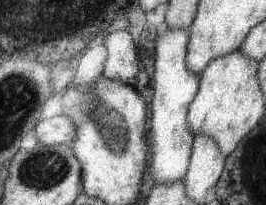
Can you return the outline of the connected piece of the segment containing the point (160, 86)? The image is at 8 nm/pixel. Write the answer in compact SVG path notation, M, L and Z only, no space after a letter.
M163 30L155 38L155 52L153 52L153 76L151 76L151 110L149 110L149 146L153 150L149 158L149 172L155 186L171 186L181 182L189 172L191 150L193 150L193 134L187 124L187 110L197 96L199 90L199 76L189 72L185 58L187 58L187 44L189 44L189 30Z

